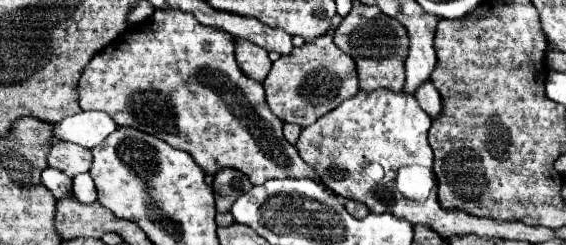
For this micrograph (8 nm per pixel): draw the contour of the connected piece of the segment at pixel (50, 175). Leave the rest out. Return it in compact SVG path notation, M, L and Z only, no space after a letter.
M43 171L43 185L57 197L71 197L71 179L61 175L59 171Z

